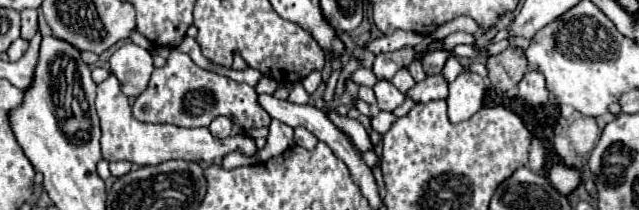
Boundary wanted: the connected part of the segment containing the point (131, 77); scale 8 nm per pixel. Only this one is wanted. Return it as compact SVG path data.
M126 41L110 57L110 71L118 77L120 89L126 97L138 97L148 87L154 71L152 53L132 41Z

